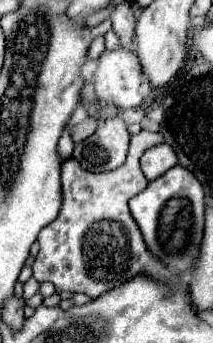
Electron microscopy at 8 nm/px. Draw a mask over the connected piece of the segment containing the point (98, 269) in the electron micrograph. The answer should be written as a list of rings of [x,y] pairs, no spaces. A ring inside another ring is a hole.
[[[142,129],[130,139],[126,163],[108,173],[88,173],[78,165],[76,159],[68,159],[62,163],[62,207],[58,217],[38,235],[40,253],[36,255],[36,261],[32,265],[36,281],[50,281],[58,293],[86,293],[96,299],[112,287],[134,279],[136,275],[146,275],[162,285],[168,285],[172,291],[182,289],[190,293],[190,285],[182,277],[166,269],[148,253],[140,237],[140,229],[128,209],[128,201],[144,191],[148,185],[148,179],[140,169],[140,157],[146,149],[160,141],[160,133]]]

